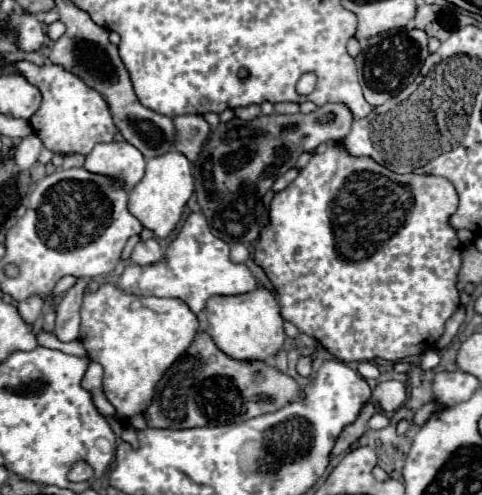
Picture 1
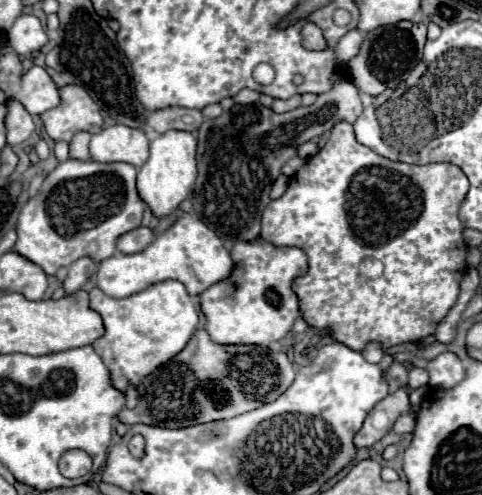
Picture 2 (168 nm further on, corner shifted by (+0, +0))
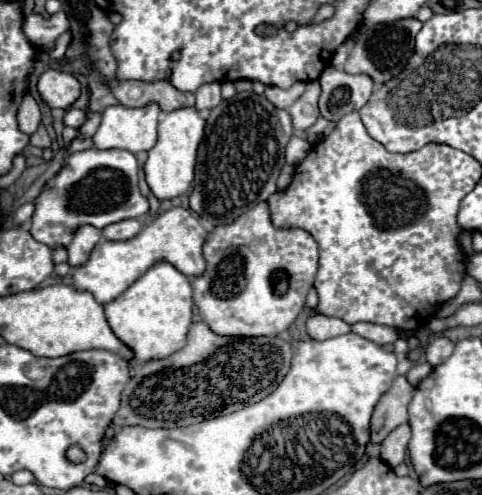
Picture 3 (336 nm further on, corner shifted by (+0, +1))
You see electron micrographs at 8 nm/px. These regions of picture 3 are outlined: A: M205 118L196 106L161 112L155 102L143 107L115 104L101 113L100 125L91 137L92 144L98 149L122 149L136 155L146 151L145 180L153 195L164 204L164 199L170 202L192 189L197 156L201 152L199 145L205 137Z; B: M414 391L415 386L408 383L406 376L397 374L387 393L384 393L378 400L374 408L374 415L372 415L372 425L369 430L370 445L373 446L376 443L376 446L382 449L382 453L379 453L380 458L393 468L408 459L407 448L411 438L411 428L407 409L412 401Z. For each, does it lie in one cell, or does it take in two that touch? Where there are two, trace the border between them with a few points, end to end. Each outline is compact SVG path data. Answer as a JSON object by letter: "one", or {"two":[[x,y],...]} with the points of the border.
{"A":{"two":[[161,112],[158,116],[156,127],[156,140],[146,151]]},"B":{"two":[[408,424],[403,422],[394,428],[379,446]]}}

